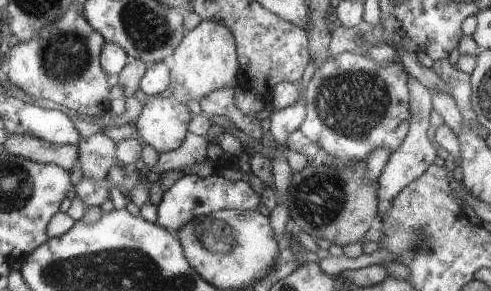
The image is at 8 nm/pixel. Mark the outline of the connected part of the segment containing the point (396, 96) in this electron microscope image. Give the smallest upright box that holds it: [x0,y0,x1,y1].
[299,52,411,165]

